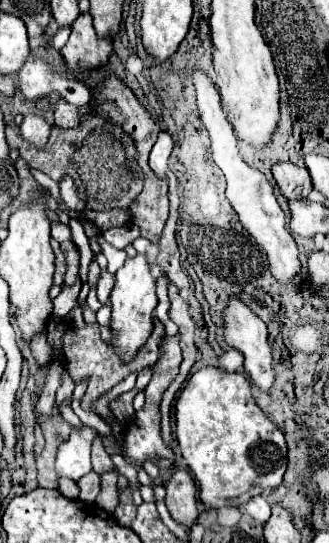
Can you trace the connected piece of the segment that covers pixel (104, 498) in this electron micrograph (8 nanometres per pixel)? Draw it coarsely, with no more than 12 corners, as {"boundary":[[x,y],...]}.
{"boundary":[[118,471],[100,475],[96,503],[114,511],[118,505]]}

